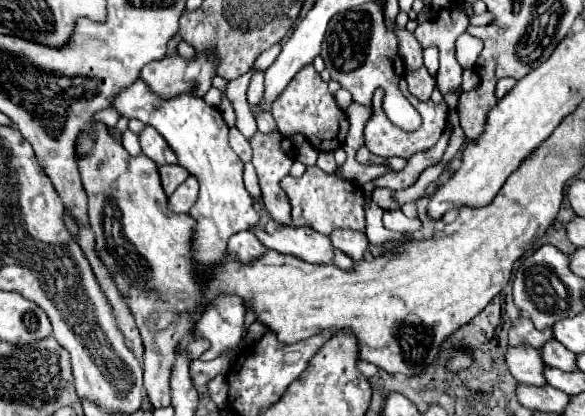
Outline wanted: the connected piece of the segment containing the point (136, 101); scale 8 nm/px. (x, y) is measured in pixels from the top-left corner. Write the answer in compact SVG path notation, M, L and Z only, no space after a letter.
M142 78L128 88L118 90L110 106L124 118L138 118L144 124L154 126L178 156L178 164L184 164L184 168L198 178L200 194L188 212L198 222L192 242L194 260L198 262L200 272L208 270L212 264L218 264L226 254L226 244L232 234L252 230L256 224L260 224L260 218L252 208L252 198L242 184L244 162L228 146L228 126L220 110L208 106L202 98L188 92L172 98L156 96L156 92L152 92Z

